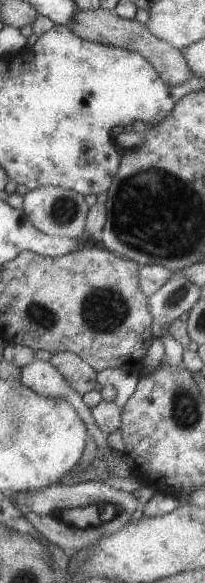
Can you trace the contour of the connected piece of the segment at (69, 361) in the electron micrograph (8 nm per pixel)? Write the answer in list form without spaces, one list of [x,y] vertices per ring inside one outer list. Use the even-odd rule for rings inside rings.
[[[55,352],[49,363],[66,379],[67,385],[80,396],[93,390],[96,373],[80,358],[71,352]]]

